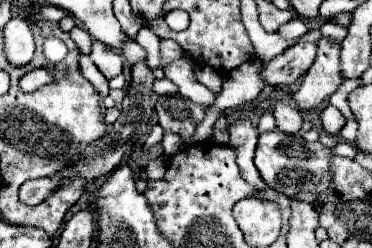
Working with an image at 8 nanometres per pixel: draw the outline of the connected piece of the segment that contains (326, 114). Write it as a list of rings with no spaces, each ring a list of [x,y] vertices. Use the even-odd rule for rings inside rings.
[[[327,105],[321,111],[321,127],[323,127],[325,133],[337,135],[345,127],[345,117],[333,105]]]

